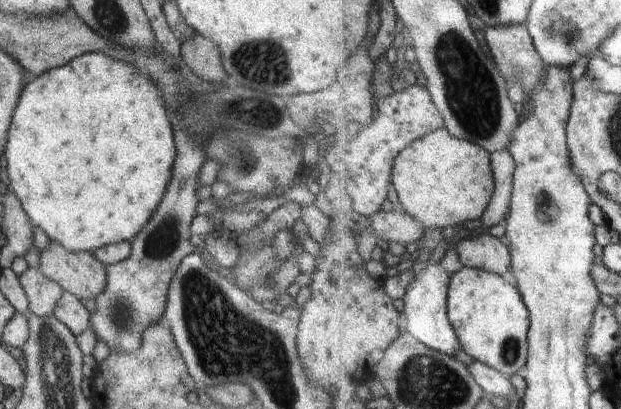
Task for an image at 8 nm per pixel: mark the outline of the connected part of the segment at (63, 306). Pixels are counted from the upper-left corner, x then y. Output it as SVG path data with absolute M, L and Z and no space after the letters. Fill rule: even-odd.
M64 292L59 299L53 315L76 337L91 327L89 311L75 295L68 292Z

